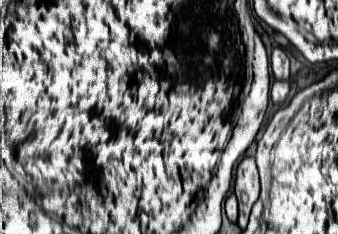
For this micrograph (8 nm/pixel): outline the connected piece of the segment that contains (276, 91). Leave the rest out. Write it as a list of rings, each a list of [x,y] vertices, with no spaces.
[[[274,81],[272,83],[272,89],[270,89],[272,103],[284,103],[284,99],[288,95],[288,89],[290,89],[290,83],[288,81]]]

